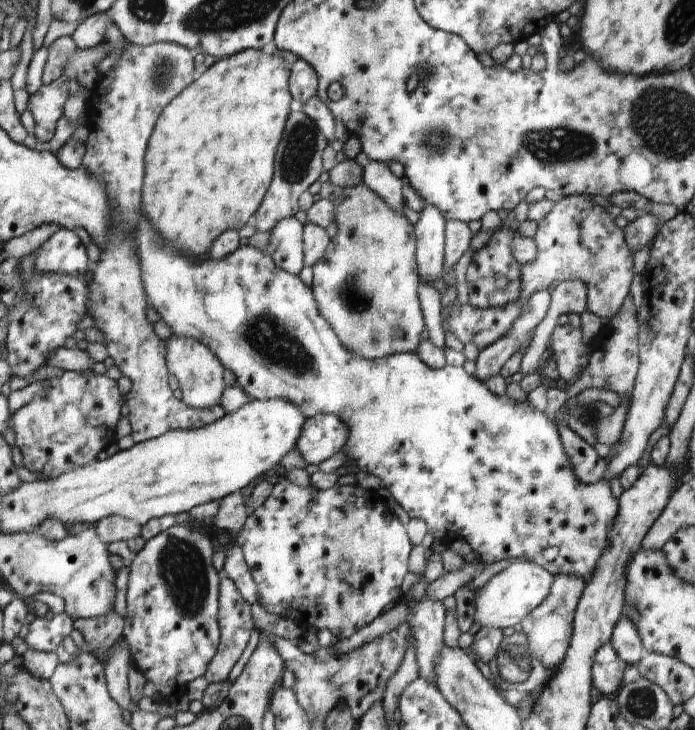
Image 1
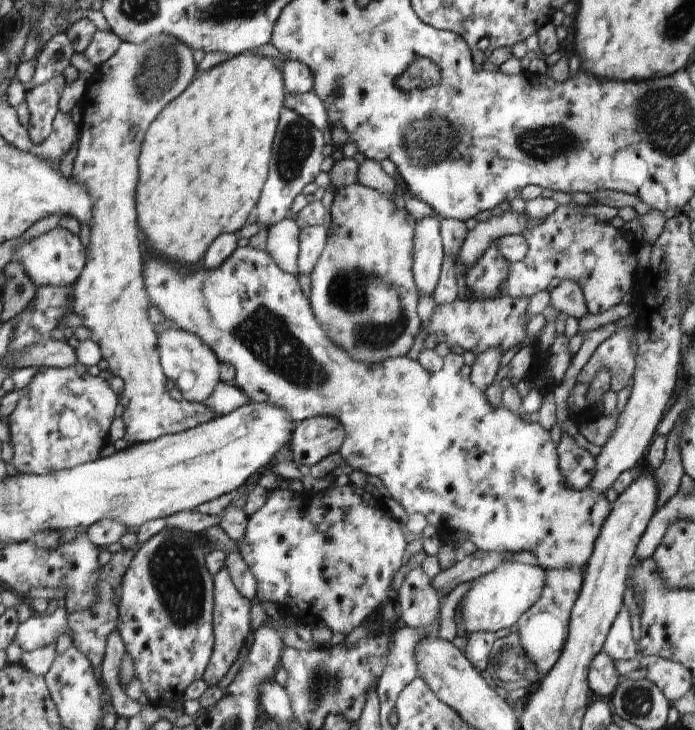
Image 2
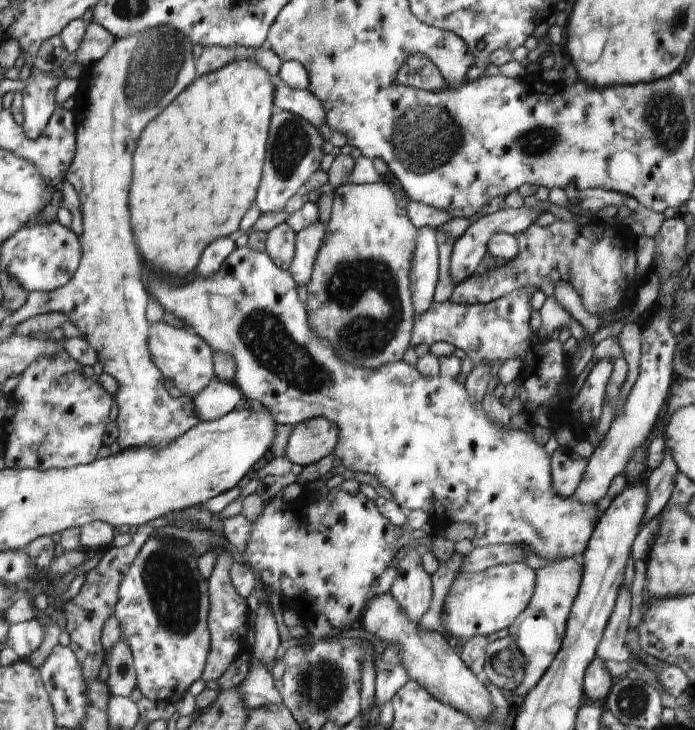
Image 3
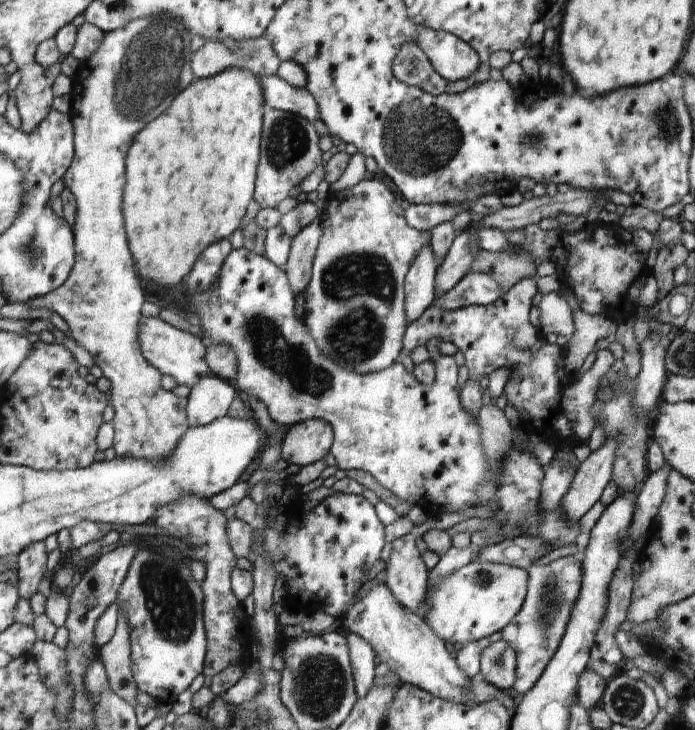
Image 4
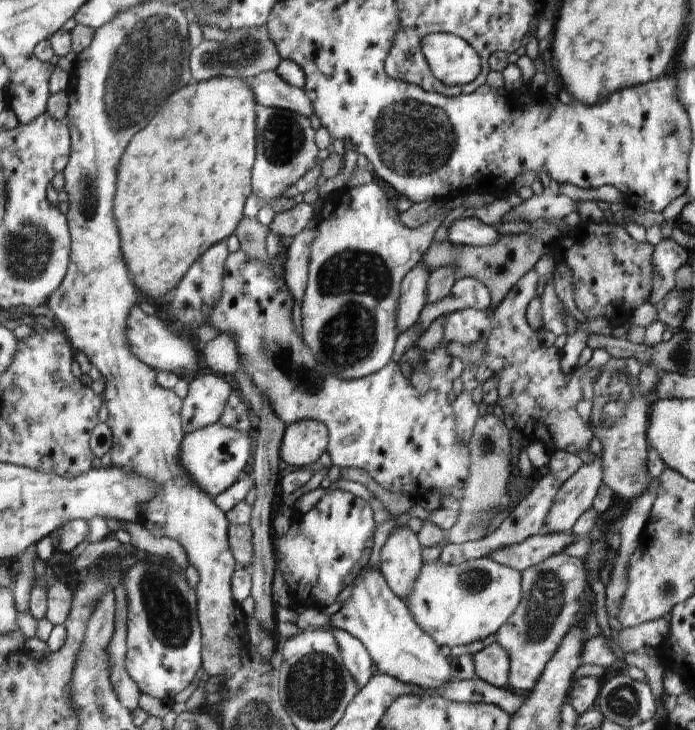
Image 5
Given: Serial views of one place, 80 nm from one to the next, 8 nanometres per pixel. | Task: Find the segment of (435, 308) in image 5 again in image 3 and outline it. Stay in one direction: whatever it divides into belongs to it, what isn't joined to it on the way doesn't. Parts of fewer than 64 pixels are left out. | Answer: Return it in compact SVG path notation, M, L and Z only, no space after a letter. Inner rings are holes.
M577 217L569 222L564 222L557 218L553 224L545 227L534 222L528 228L523 229L520 234L513 234L519 244L519 254L513 262L508 262L506 266L498 265L485 275L472 275L453 288L449 300L459 305L486 304L526 285L539 288L540 283L547 277L548 273L556 268L560 271L560 280L570 282L576 288L582 306L591 315L598 315L600 318L603 316L616 317L619 314L620 317L625 315L636 298L637 290L640 290L641 284L645 282L647 277L642 276L640 278L640 250L636 250L634 241L624 238L624 234L620 234L620 230L609 227L580 226L576 224L576 219Z

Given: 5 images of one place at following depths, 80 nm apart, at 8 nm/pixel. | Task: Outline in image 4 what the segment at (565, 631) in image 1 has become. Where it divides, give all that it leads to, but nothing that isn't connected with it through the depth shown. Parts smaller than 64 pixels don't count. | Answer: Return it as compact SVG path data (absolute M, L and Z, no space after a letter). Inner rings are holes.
M568 555L546 565L534 565L528 568L530 576L526 600L519 614L504 629L502 639L516 653L514 690L526 694L543 676L544 669L556 652L564 636L574 603L582 586L582 568L576 564L574 556Z

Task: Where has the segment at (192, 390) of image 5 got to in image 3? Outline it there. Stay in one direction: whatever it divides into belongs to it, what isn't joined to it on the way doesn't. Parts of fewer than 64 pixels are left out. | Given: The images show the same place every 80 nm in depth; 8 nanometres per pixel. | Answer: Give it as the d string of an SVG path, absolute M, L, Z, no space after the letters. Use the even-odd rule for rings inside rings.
M215 376L192 400L199 420L208 422L234 411L242 398L244 396L235 384L222 382Z

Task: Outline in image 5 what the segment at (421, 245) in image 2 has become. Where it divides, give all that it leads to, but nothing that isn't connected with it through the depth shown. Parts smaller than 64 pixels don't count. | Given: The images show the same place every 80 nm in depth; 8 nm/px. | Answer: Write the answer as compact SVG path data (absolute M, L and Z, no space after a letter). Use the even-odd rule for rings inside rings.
M419 262L402 279L396 311L396 324L400 333L417 323L421 308L427 303L426 287L429 274L430 271Z

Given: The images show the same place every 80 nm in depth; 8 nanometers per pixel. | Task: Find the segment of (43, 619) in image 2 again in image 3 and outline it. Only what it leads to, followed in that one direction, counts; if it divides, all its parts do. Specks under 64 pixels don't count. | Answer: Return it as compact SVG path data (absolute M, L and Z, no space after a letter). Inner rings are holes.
M37 618L12 623L9 626L5 646L9 646L20 659L28 658L42 642L43 628Z

